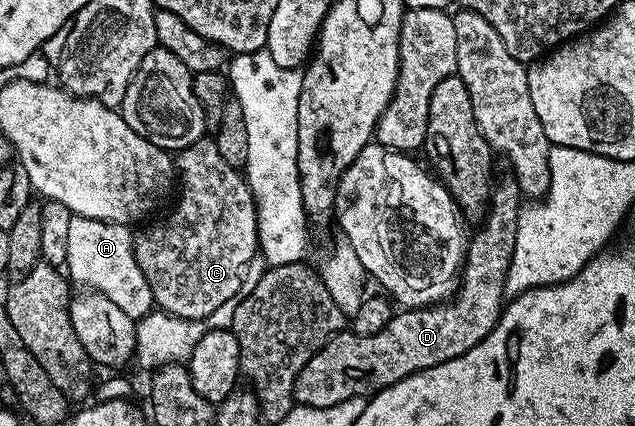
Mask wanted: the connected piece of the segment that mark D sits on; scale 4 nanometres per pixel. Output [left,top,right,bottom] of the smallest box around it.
[294,161,521,407]

